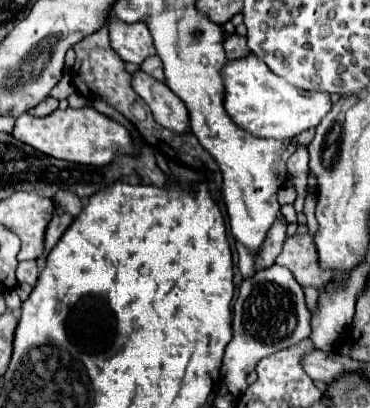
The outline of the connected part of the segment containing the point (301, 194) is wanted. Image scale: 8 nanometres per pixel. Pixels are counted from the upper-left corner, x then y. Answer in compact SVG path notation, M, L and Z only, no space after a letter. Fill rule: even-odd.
M299 146L297 152L291 156L291 160L287 162L287 172L289 172L289 184L295 188L297 198L293 202L295 210L301 212L303 210L303 200L307 194L307 164L309 164L309 154L305 146Z

